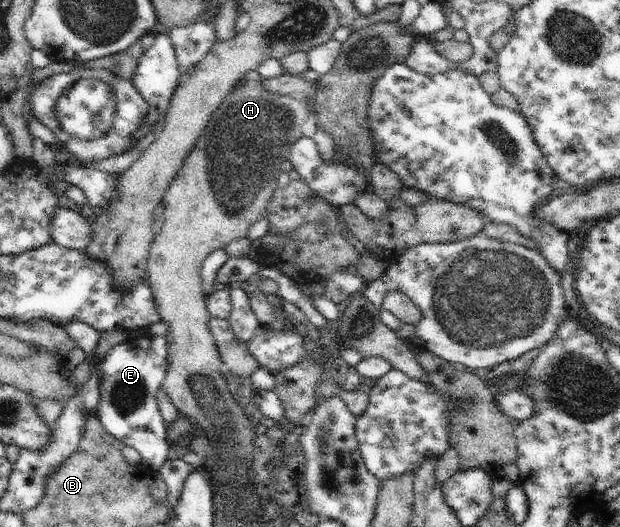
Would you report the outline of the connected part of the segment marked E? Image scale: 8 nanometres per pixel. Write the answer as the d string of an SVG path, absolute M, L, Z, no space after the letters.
M139 336L116 345L100 361L100 401L95 415L104 431L123 446L134 448L145 465L153 471L167 460L170 444L166 438L166 424L160 414L156 393L168 371L168 339L166 336Z

